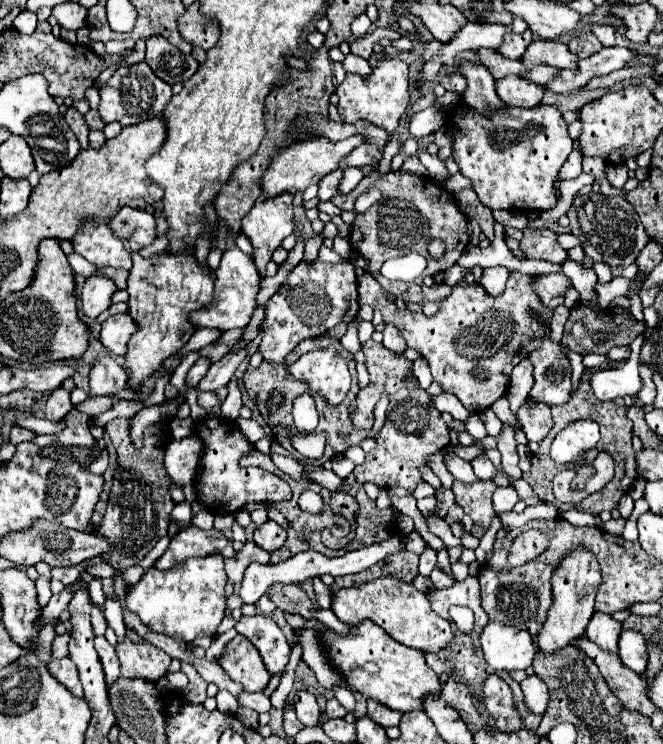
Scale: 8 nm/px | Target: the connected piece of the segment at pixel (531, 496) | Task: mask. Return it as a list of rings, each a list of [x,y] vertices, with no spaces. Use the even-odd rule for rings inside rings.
[[[510,479],[511,485],[518,493],[519,499],[522,500],[527,506],[536,506],[541,503],[538,499],[538,496],[534,490],[523,480],[519,479]]]

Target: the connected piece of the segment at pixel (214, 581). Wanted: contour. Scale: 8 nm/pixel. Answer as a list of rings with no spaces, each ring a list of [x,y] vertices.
[[[223,556],[189,558],[171,570],[149,568],[139,584],[129,588],[127,608],[155,632],[179,634],[185,642],[197,636],[215,636],[219,622],[225,616],[225,582]]]

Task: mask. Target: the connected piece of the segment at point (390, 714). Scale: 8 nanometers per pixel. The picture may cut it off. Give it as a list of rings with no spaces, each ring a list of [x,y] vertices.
[[[367,700],[367,708],[369,708],[367,714],[369,714],[377,724],[381,724],[383,728],[397,726],[399,720],[401,720],[401,714],[399,714],[399,712],[391,710],[391,708],[387,708],[387,706],[375,702],[375,700]]]

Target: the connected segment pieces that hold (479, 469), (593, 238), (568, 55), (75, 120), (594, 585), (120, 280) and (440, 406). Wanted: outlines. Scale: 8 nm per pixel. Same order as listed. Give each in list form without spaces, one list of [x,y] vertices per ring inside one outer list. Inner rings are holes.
[[[487,456],[473,458],[471,460],[471,466],[473,466],[473,472],[475,472],[475,476],[479,480],[493,480],[496,476],[497,469],[491,464],[491,460]]]
[[[575,196],[569,216],[571,234],[581,240],[583,250],[595,260],[605,262],[609,266],[627,266],[633,264],[637,254],[647,246],[647,234],[643,232],[643,224],[639,224],[639,216],[623,196],[609,196],[609,198],[583,198]]]
[[[535,40],[529,44],[525,54],[521,56],[523,64],[527,68],[533,68],[537,64],[547,64],[553,68],[577,68],[577,56],[567,48],[563,42],[555,40]]]
[[[73,106],[65,112],[65,122],[69,124],[69,128],[73,130],[73,134],[77,136],[81,148],[89,148],[89,142],[87,142],[87,136],[89,136],[89,126],[83,118],[83,114],[79,114]]]
[[[575,548],[563,556],[559,566],[551,576],[551,598],[553,604],[547,612],[547,620],[537,634],[537,644],[541,652],[553,652],[555,648],[575,642],[587,628],[587,620],[593,616],[595,594],[601,584],[601,568],[597,558],[587,548]]]
[[[103,267],[98,269],[96,274],[105,275],[112,279],[119,290],[125,290],[127,288],[127,278],[129,275],[128,270],[122,268],[116,269],[113,267]]]
[[[441,394],[441,396],[437,396],[437,398],[435,398],[435,408],[437,408],[439,412],[451,412],[453,418],[463,420],[463,422],[467,422],[467,418],[471,416],[471,412],[469,412],[467,408],[463,408],[463,404],[459,404],[459,400],[457,400],[455,396],[451,396],[451,394]]]

